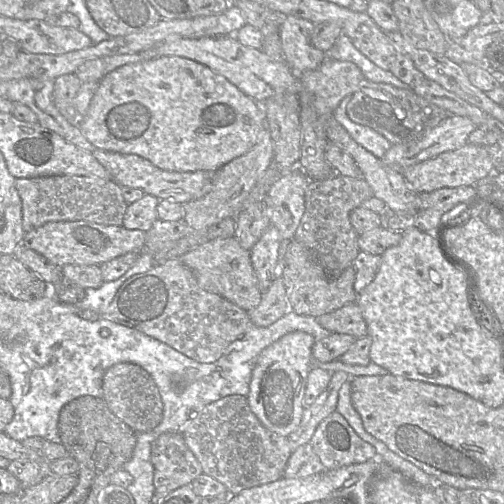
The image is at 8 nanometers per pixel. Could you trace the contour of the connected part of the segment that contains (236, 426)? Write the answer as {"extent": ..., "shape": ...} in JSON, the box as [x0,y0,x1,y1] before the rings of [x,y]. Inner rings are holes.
{"extent":[182,395,292,495],"shape":[[[241,395],[227,396],[205,406],[195,418],[187,422],[182,435],[186,445],[199,461],[203,474],[225,485],[229,495],[283,478],[292,454],[287,437],[267,430],[251,411],[247,398]]]}

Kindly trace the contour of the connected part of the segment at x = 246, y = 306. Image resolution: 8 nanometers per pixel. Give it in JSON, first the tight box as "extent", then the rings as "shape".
{"extent":[178,236,263,312],"shape":[[[234,236],[208,241],[178,259],[193,272],[204,291],[219,295],[246,312],[252,312],[260,304],[263,293],[257,284],[250,251],[242,248]]]}

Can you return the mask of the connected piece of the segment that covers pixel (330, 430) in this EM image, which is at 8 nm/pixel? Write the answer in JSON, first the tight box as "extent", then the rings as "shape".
{"extent":[309,412,377,470],"shape":[[[337,412],[332,413],[319,424],[309,443],[326,470],[377,460],[375,448],[362,440],[347,420]]]}

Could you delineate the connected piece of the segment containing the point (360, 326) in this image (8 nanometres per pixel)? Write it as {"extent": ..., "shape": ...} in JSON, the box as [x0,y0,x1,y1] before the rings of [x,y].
{"extent":[317,302,368,339],"shape":[[[357,302],[317,318],[320,325],[331,333],[348,334],[360,339],[368,335],[366,321]]]}

